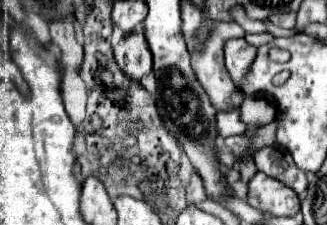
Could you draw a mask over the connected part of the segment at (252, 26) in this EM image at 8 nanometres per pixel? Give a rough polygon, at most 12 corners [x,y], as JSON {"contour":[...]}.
{"contour":[[234,19],[246,33],[264,33],[254,19]]}

